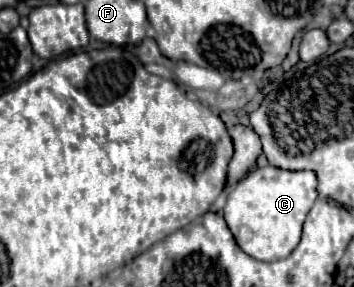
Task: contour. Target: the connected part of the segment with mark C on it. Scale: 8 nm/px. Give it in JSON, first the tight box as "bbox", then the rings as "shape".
{"bbox":[225,165,317,261],"shape":[[[273,165],[253,169],[227,195],[225,221],[237,245],[259,261],[289,257],[301,241],[309,209],[317,199],[317,175],[313,171],[285,171]]]}

